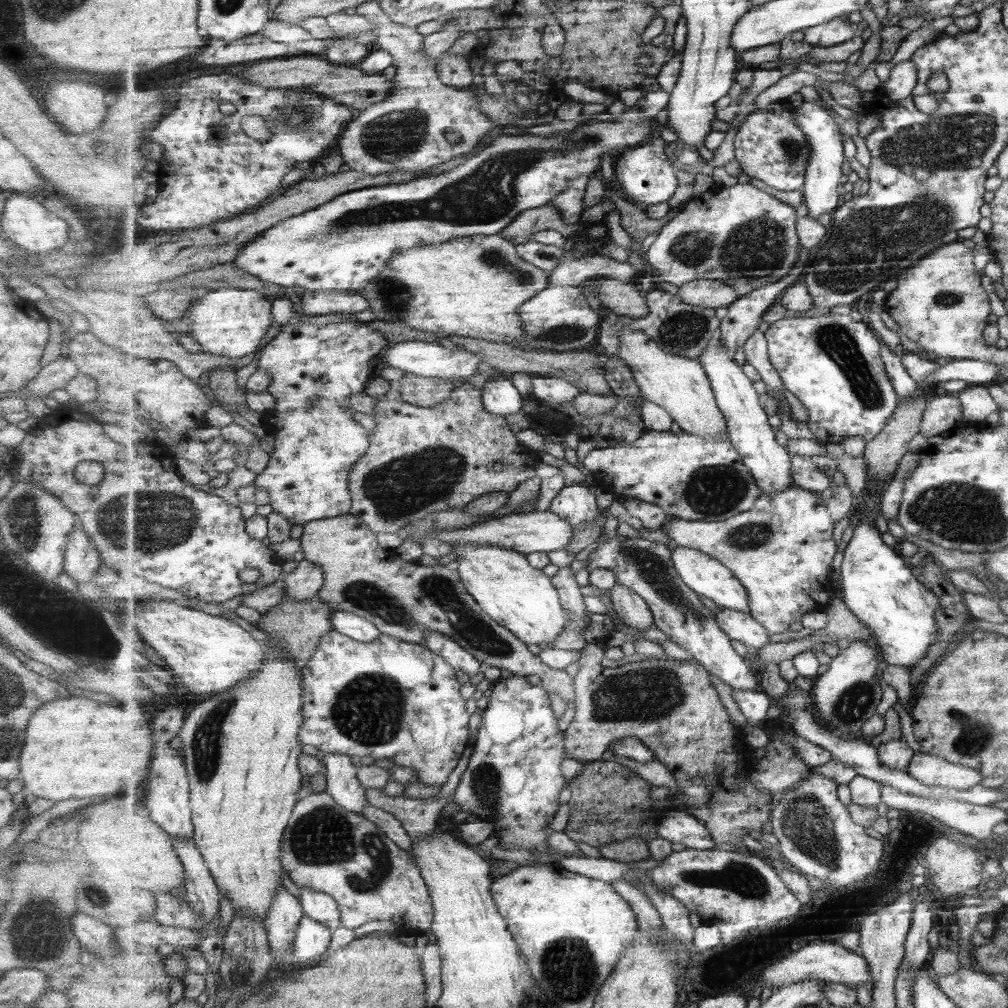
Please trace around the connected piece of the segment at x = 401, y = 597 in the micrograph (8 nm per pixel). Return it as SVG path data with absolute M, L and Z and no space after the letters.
M351 513L305 525L299 540L303 558L325 571L324 586L318 596L332 610L366 618L383 634L407 642L423 645L427 633L442 632L470 650L485 667L506 670L517 677L537 674L545 690L575 704L573 676L550 668L525 642L491 618L467 591L461 574L452 565L421 566L401 560L394 550L387 551L376 544L374 531Z

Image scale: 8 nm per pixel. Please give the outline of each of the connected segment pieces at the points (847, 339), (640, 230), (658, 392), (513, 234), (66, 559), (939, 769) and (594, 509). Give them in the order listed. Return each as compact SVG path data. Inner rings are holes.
M829 313L814 317L790 315L766 330L768 353L784 385L808 411L808 425L821 444L843 446L848 438L862 436L867 442L879 436L901 403L894 382L882 357L881 340L865 321L855 322L849 315Z
M610 190L610 201L613 209L619 212L619 223L623 230L632 238L634 245L639 246L643 239L652 232L661 231L661 228L669 222L677 213L687 205L688 201L672 208L669 216L665 218L649 218L647 214L622 197L614 190Z
M625 327L621 330L619 356L634 372L644 400L665 408L682 431L703 438L728 436L727 419L719 408L714 387L701 360L671 354L659 346L657 339L647 337L642 331L633 331Z
M545 205L541 208L529 209L519 214L511 224L502 230L501 236L516 245L544 230L556 230L570 237L569 226L554 205Z
M75 518L73 529L67 533L65 548L63 548L62 572L71 580L83 584L91 582L95 571L100 566L100 559L95 547L79 525L78 518Z
M922 751L916 753L907 769L921 784L951 790L971 790L985 777L974 768L953 764L944 758Z
M571 484L555 497L550 510L571 520L577 528L579 524L596 520L600 515L600 506L595 489L585 484Z

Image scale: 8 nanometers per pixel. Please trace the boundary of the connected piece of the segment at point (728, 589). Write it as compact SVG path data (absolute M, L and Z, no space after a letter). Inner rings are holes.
M677 546L671 551L671 558L673 559L674 566L679 572L679 576L683 579L687 586L695 590L699 595L711 599L720 608L727 608L737 610L739 612L749 613L750 596L747 594L746 587L743 586L741 580L735 577L733 571L729 567L719 562L718 559L711 558L705 552L689 549L683 546Z

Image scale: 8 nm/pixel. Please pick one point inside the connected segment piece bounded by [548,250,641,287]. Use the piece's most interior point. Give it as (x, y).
(572, 271)

